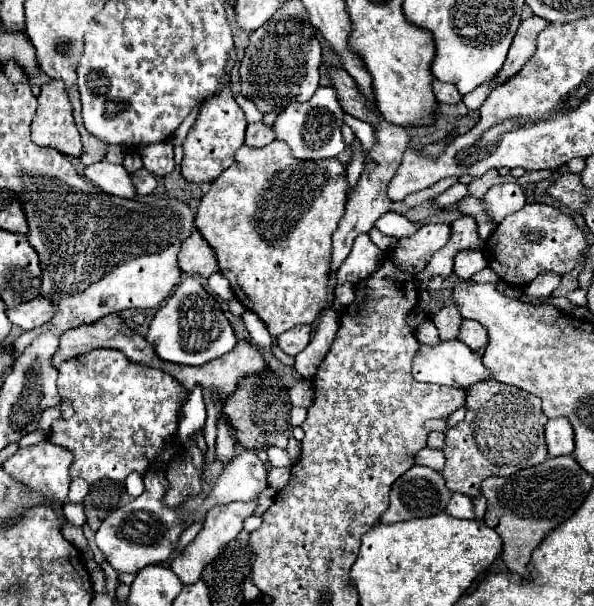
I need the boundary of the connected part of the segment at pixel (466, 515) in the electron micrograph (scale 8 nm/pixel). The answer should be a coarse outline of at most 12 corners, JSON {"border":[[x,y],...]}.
{"border":[[452,494],[446,514],[474,520],[470,496]]}

